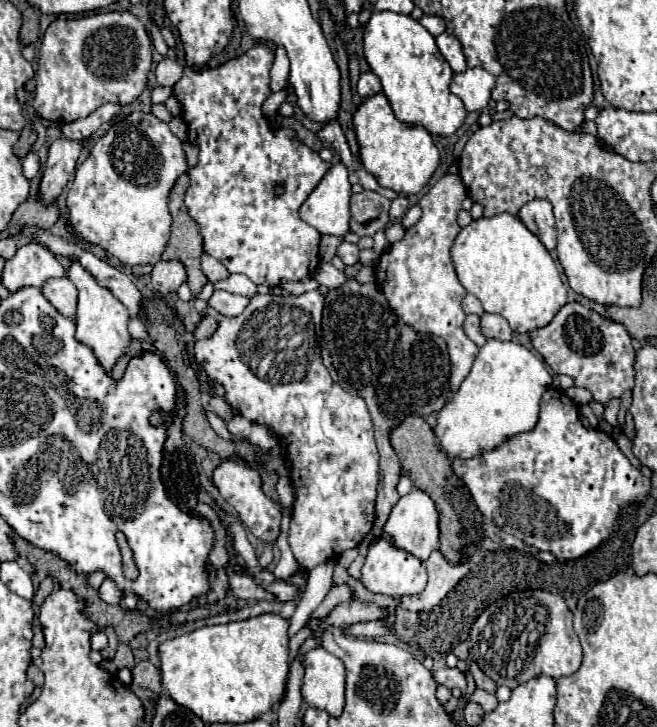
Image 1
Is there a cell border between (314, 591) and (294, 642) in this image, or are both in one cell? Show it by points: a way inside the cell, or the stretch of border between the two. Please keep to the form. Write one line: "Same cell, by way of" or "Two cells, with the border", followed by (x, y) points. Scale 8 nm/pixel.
Two cells, with the border (290, 638), (293, 637), (293, 635), (296, 635), (305, 626)

